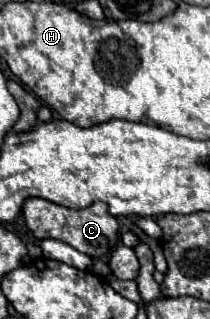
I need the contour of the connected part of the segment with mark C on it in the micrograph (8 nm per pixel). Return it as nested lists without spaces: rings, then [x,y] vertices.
[[[29,198],[23,204],[23,216],[27,222],[27,228],[35,234],[35,238],[43,240],[43,238],[55,238],[61,242],[67,242],[69,246],[73,246],[75,250],[91,256],[91,258],[101,258],[105,254],[109,254],[111,250],[115,250],[117,246],[117,230],[119,224],[115,220],[115,216],[109,214],[107,206],[103,206],[103,202],[95,202],[83,210],[71,210],[53,202],[47,202],[43,198]]]

